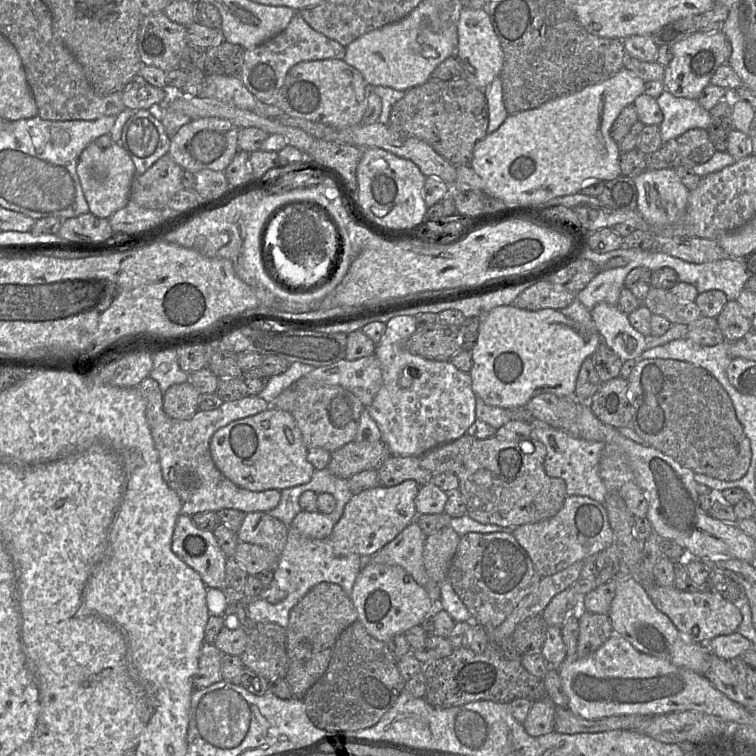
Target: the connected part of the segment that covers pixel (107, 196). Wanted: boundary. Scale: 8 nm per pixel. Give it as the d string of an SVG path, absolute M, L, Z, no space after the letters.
M95 142L90 143L79 157L76 172L91 214L109 219L129 202L136 170L128 152L120 144L101 148Z

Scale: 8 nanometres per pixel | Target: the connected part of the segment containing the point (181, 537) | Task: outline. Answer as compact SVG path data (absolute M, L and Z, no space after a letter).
M180 514L173 531L171 548L180 560L200 575L208 588L228 587L225 554L213 532L199 529L192 517Z

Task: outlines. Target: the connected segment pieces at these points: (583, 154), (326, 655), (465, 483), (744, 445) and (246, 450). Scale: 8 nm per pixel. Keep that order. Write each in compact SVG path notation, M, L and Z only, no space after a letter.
M622 68L612 77L578 91L554 98L539 107L509 114L501 126L478 141L470 167L483 181L483 193L497 197L507 205L537 204L580 192L592 178L612 180L621 174L619 144L612 138L611 127L628 105L645 93L645 82Z
M332 582L315 585L291 610L286 630L288 672L286 681L293 697L303 699L323 676L336 641L343 630L358 620L357 610L343 588Z
M466 434L423 453L419 461L432 475L452 472L458 477L471 518L506 527L539 522L562 508L568 496L566 483L545 473L545 457L544 444L531 435L505 440L497 435L479 439Z
M649 358L635 365L627 381L631 427L645 440L645 444L694 472L720 480L738 480L747 473L752 458L750 440L736 416L729 395L710 372L685 361Z
M270 405L266 411L218 429L210 441L210 453L220 472L237 486L254 492L281 491L308 483L316 469L307 460L307 452L301 430L291 413Z

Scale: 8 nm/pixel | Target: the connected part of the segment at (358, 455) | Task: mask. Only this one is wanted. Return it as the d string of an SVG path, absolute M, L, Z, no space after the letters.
M354 440L332 453L327 468L335 476L349 479L364 470L376 470L390 456L392 455L382 440L372 443Z

